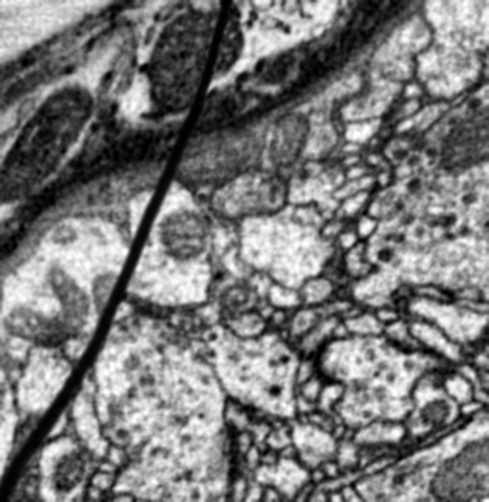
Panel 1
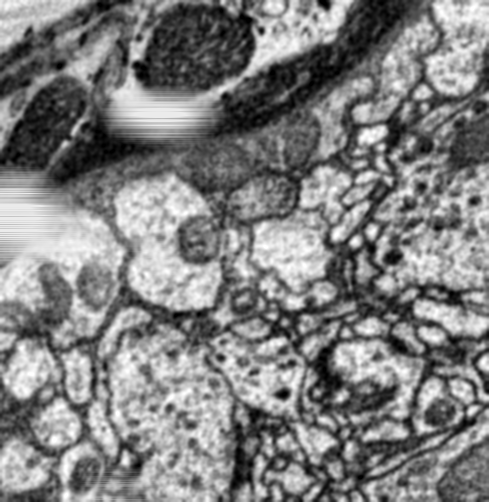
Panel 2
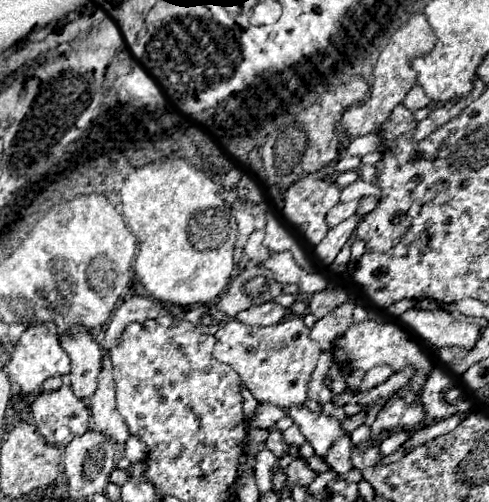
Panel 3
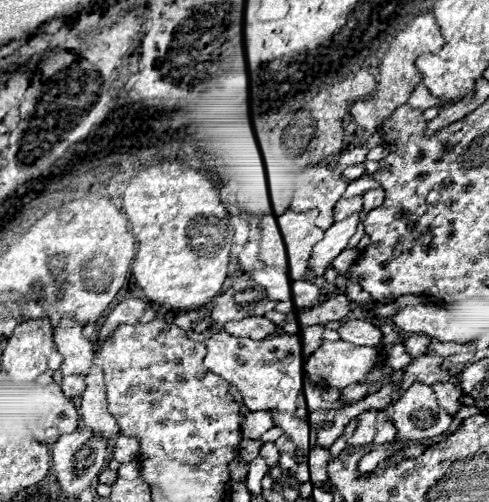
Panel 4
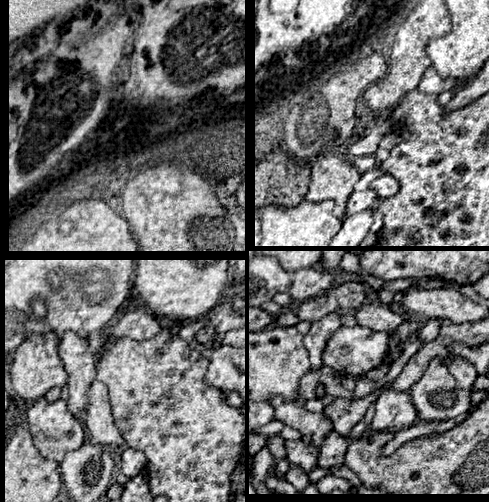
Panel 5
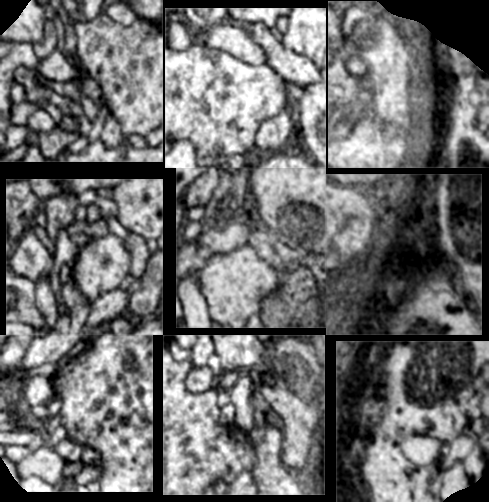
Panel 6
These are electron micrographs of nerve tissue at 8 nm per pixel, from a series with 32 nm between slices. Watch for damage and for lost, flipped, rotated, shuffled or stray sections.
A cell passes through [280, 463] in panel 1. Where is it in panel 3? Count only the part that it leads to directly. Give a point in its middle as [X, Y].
[298, 474]

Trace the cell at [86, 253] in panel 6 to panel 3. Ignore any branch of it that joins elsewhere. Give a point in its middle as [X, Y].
[365, 345]

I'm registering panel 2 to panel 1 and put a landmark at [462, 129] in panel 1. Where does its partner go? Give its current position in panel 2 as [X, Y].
[468, 132]

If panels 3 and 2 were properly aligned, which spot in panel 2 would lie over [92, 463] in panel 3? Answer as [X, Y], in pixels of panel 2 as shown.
[85, 471]

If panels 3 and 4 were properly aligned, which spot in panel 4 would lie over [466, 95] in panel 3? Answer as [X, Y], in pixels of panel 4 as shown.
[472, 99]

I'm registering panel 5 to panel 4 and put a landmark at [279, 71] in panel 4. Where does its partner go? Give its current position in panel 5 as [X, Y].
[291, 63]

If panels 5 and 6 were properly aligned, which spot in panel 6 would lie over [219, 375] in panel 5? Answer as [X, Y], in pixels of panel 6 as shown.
[183, 158]

